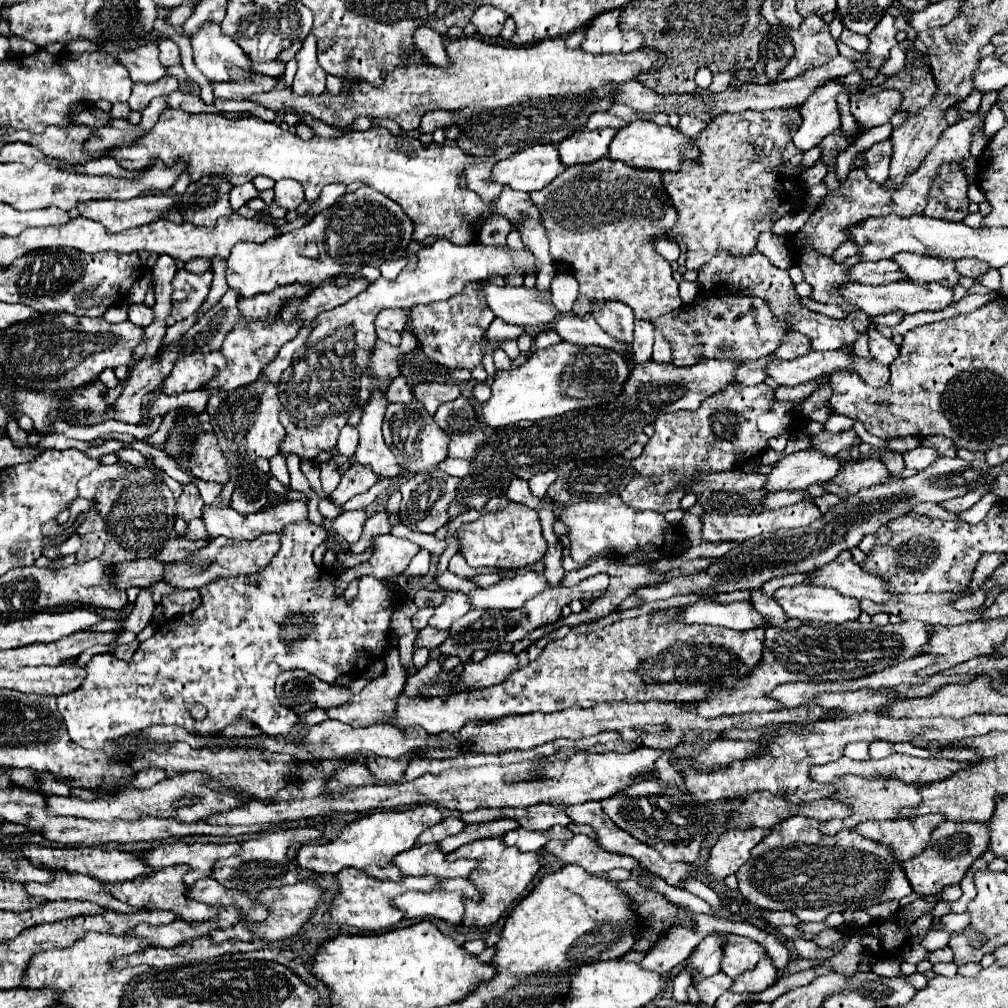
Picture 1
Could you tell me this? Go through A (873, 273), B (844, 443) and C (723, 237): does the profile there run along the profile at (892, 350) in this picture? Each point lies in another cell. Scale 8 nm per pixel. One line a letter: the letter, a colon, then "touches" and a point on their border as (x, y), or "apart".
A: apart
B: apart
C: apart

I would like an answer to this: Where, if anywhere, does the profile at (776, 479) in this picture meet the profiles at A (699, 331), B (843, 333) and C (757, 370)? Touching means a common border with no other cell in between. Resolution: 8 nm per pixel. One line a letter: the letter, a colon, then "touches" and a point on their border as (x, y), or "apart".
A: apart
B: apart
C: apart

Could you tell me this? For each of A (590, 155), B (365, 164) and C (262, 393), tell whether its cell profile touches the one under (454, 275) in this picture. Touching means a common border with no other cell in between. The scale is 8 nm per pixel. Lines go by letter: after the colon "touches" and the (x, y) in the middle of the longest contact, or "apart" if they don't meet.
A: apart
B: touches (455, 243)
C: touches (279, 417)

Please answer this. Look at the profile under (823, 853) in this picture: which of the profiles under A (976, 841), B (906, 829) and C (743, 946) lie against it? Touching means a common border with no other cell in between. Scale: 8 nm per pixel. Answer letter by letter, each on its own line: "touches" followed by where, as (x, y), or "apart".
A: touches (906, 876)
B: touches (880, 843)
C: apart

